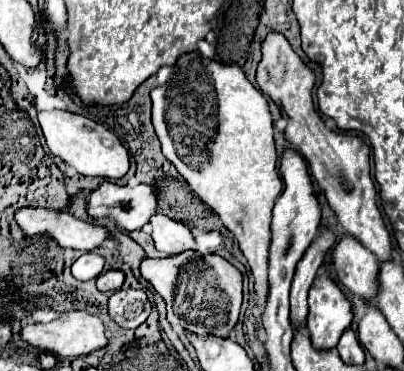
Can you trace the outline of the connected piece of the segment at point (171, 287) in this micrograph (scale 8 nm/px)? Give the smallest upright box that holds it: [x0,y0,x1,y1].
[141,251,241,337]

